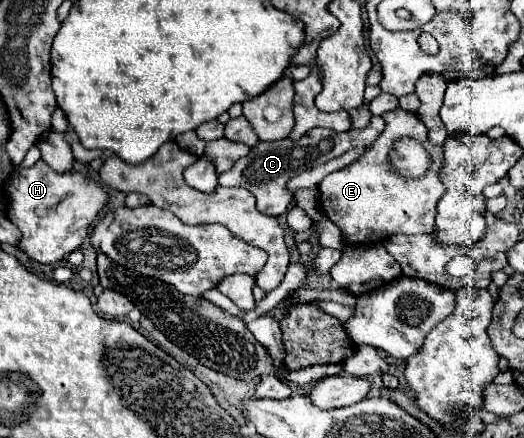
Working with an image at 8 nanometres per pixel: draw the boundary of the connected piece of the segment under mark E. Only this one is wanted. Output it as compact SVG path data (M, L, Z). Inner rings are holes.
M394 109L386 113L386 129L378 137L378 141L352 165L334 171L322 179L318 185L322 209L328 219L340 227L344 243L378 243L384 237L404 233L432 233L436 219L436 205L444 195L444 185L440 181L440 169L444 163L442 147L434 145L428 139L428 131L416 113L406 113L402 109ZM400 137L414 137L424 145L424 149L432 157L432 167L424 175L424 179L398 179L388 169L388 153L392 145Z

